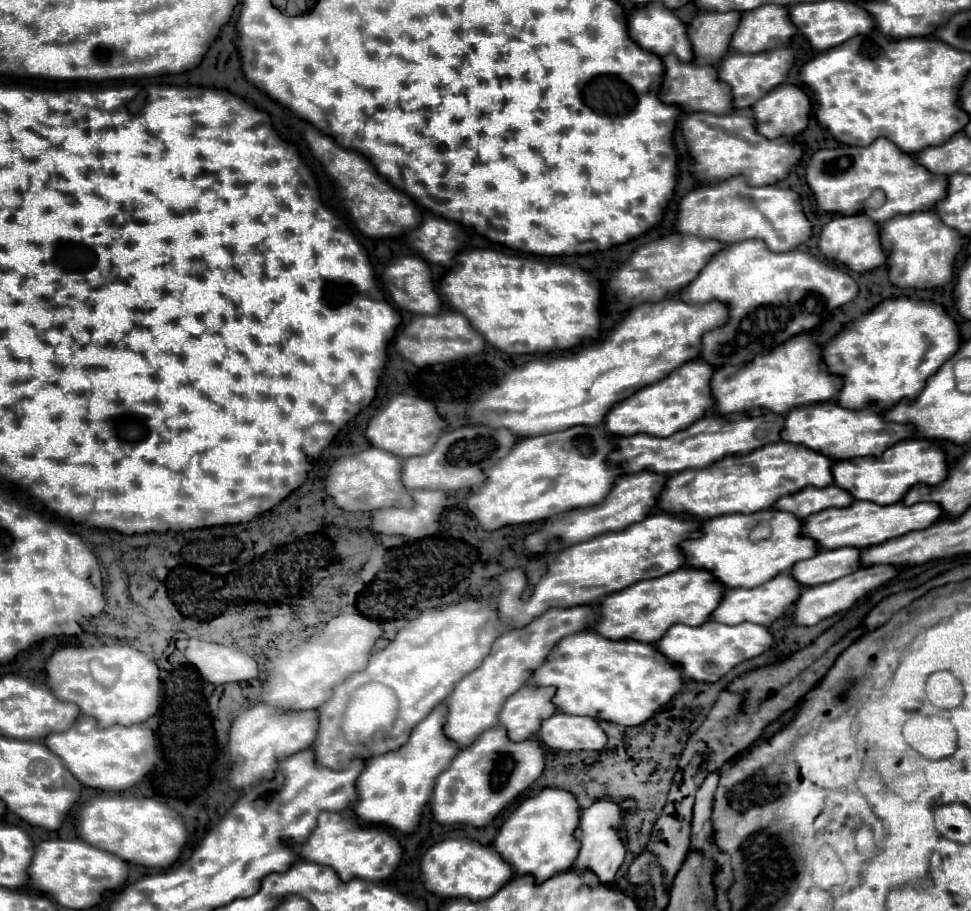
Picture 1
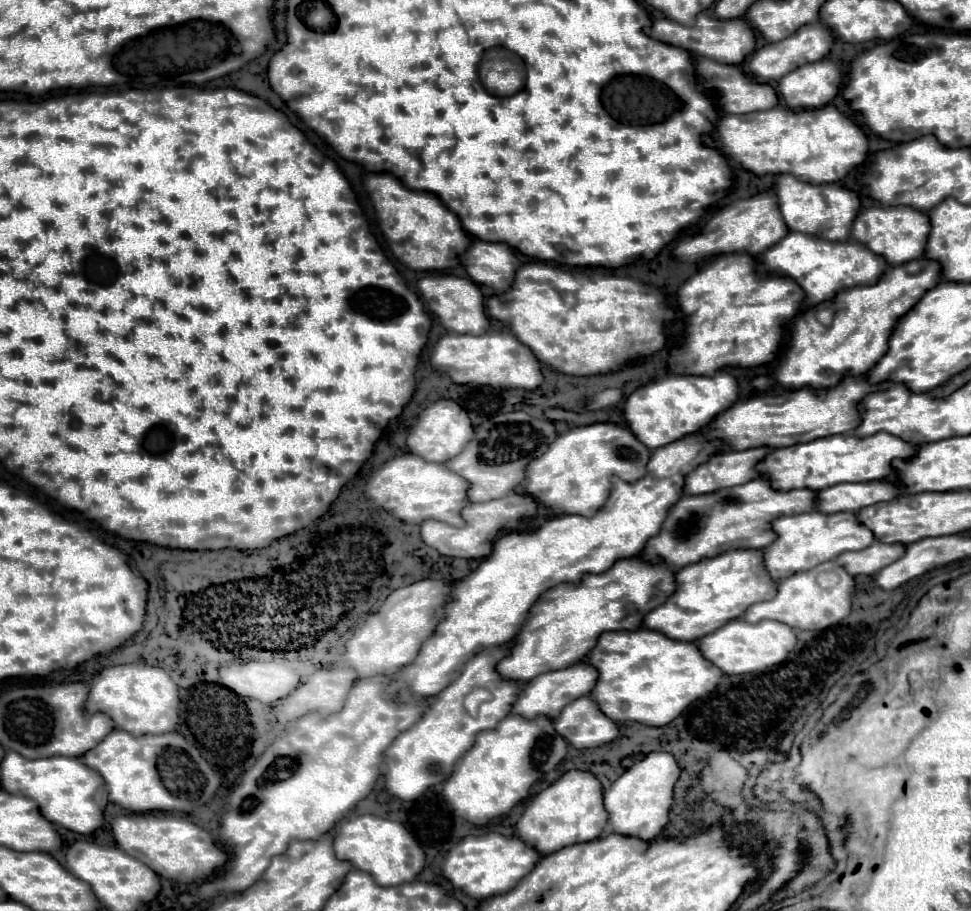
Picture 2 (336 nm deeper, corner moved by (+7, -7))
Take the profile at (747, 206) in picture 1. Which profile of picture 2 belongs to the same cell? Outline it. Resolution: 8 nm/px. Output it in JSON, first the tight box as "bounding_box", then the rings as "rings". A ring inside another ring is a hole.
{"bounding_box":[775,174,861,242],"rings":[[[781,174],[775,180],[775,192],[779,198],[781,214],[789,230],[817,234],[819,238],[829,238],[829,240],[839,240],[839,242],[849,240],[853,220],[861,206],[859,194],[855,190],[845,188],[841,184],[801,182],[799,178],[793,178],[793,174]]]}

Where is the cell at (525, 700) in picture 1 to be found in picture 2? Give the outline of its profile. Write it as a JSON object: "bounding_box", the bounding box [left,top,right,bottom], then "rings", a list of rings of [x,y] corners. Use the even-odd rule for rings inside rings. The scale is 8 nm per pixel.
{"bounding_box":[513,660,597,718],"rings":[[[581,660],[565,670],[551,670],[551,672],[545,672],[545,674],[539,674],[537,678],[533,678],[525,690],[521,692],[519,700],[515,702],[513,706],[513,712],[515,714],[521,714],[523,718],[535,718],[539,714],[545,714],[549,718],[557,718],[557,714],[569,704],[573,702],[573,698],[581,698],[585,694],[589,694],[595,684],[597,684],[597,670],[587,662],[587,660]]]}

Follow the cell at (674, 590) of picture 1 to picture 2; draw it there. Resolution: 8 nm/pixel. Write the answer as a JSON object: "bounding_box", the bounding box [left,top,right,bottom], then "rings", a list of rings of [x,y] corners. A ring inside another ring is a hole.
{"bounding_box":[643,550,777,642],"rings":[[[727,550],[725,554],[717,554],[717,558],[705,558],[681,568],[677,572],[677,592],[657,610],[649,612],[643,624],[669,634],[669,638],[697,642],[729,620],[741,618],[753,602],[773,598],[773,590],[777,590],[777,586],[775,580],[765,574],[763,550]]]}

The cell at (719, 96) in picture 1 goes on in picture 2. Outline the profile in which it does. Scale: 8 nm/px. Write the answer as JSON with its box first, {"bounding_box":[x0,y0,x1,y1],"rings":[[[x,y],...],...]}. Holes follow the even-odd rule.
{"bounding_box":[695,58,779,114],"rings":[[[699,58],[695,64],[697,64],[697,74],[701,78],[701,84],[705,88],[715,88],[719,92],[719,102],[727,114],[747,114],[747,112],[757,112],[757,110],[769,110],[779,104],[779,98],[773,86],[753,80],[739,66],[719,64],[709,58]]]}

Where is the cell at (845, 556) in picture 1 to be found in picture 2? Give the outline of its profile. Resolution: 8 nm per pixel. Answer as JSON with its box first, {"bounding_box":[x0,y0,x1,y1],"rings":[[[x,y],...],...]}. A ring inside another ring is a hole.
{"bounding_box":[835,542,905,576],"rings":[[[873,542],[873,546],[867,546],[865,550],[859,552],[843,552],[835,562],[841,564],[851,576],[859,576],[859,574],[871,576],[883,570],[885,566],[889,566],[889,562],[901,558],[901,554],[905,554],[905,544],[901,542],[893,542],[893,544]]]}

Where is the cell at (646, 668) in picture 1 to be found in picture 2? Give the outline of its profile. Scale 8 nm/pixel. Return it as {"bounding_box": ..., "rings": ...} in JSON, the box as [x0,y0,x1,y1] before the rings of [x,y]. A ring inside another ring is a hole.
{"bounding_box":[587,628,723,726],"rings":[[[645,628],[601,634],[587,660],[599,670],[591,698],[615,722],[633,720],[649,726],[665,726],[691,702],[709,696],[723,678],[721,670],[703,658],[695,642],[677,642],[657,630]]]}

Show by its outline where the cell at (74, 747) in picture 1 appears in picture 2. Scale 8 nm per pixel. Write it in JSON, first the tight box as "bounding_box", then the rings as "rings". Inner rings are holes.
{"bounding_box":[81,730,193,812],"rings":[[[113,730],[107,734],[93,750],[81,756],[81,760],[97,770],[107,786],[109,786],[109,800],[113,804],[119,804],[121,808],[129,812],[153,812],[153,810],[163,810],[163,812],[191,812],[193,806],[187,800],[181,800],[173,796],[163,782],[159,780],[157,774],[157,756],[169,746],[189,746],[189,742],[181,734],[165,734],[165,736],[133,736],[123,730]]]}

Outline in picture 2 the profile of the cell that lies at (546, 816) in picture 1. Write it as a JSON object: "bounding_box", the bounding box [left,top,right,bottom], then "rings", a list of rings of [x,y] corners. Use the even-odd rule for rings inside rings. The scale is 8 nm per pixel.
{"bounding_box":[517,770,609,854],"rings":[[[569,770],[533,798],[517,822],[517,836],[525,838],[531,846],[537,846],[537,852],[551,854],[561,846],[599,838],[605,830],[607,818],[609,814],[603,806],[603,786],[597,776],[583,770]]]}

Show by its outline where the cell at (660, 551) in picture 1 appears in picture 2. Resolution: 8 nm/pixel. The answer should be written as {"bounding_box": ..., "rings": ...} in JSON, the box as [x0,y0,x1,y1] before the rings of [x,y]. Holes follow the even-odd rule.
{"bounding_box":[641,478,815,568],"rings":[[[763,478],[751,480],[741,486],[731,486],[727,490],[717,490],[713,494],[683,496],[667,514],[661,532],[647,542],[641,556],[651,562],[663,560],[669,566],[683,568],[733,548],[767,548],[771,542],[777,540],[777,534],[773,534],[771,530],[773,520],[787,514],[813,512],[815,508],[815,490],[781,492],[773,490]]]}

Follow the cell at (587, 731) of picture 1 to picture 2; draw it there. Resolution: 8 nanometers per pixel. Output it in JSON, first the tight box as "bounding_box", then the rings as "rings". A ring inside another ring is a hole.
{"bounding_box":[553,696,617,748],"rings":[[[591,696],[577,698],[553,720],[555,730],[575,748],[595,748],[617,738],[617,724],[607,718]]]}

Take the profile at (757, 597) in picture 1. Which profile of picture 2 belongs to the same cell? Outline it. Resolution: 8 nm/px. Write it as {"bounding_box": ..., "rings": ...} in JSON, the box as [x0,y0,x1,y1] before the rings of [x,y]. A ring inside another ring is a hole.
{"bounding_box":[743,562,857,630],"rings":[[[823,562],[807,572],[793,574],[793,576],[781,580],[777,584],[777,588],[779,588],[779,592],[773,600],[753,604],[745,612],[743,620],[747,620],[747,622],[777,620],[777,622],[783,622],[783,624],[789,624],[789,626],[801,628],[801,630],[823,630],[849,616],[853,594],[857,592],[855,578],[843,566],[837,566],[835,562]]]}

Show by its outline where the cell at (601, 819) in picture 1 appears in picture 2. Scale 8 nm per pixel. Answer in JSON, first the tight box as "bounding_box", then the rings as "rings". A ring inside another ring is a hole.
{"bounding_box":[605,752,681,840],"rings":[[[651,752],[635,766],[631,766],[623,776],[619,776],[611,788],[605,790],[605,808],[609,812],[609,822],[605,834],[629,834],[643,840],[653,840],[661,834],[663,826],[669,822],[669,810],[673,804],[673,790],[679,780],[681,768],[673,754]]]}

